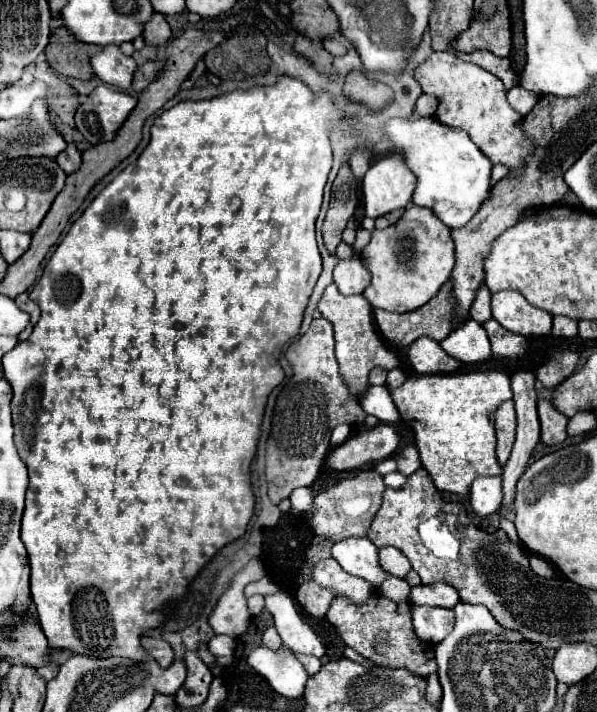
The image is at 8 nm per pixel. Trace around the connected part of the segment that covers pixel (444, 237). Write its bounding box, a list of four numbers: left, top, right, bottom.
[360,203,454,313]

